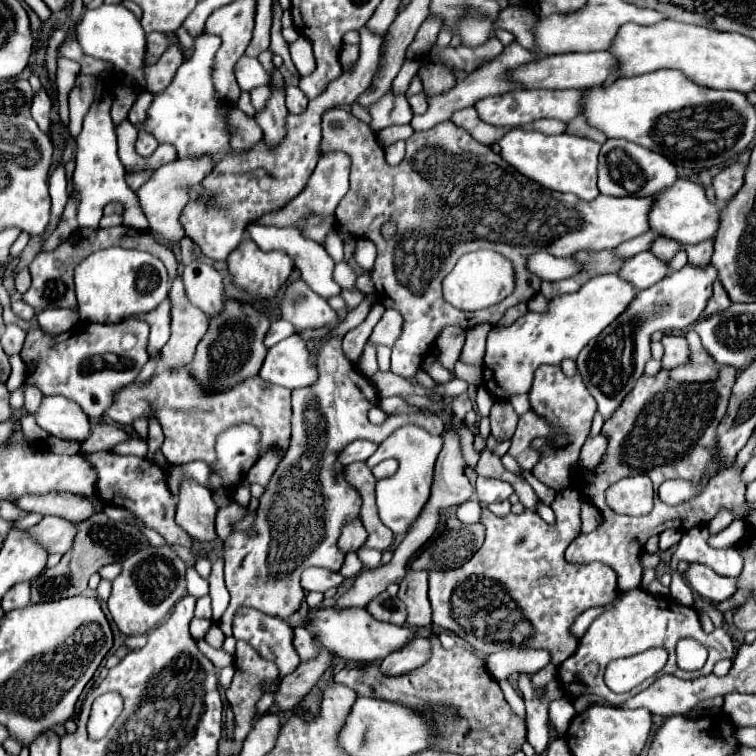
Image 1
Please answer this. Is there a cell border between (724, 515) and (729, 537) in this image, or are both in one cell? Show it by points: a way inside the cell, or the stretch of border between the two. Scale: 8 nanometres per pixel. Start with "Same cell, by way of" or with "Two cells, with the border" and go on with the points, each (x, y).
Two cells, with the border (709, 535), (721, 532), (736, 519)

